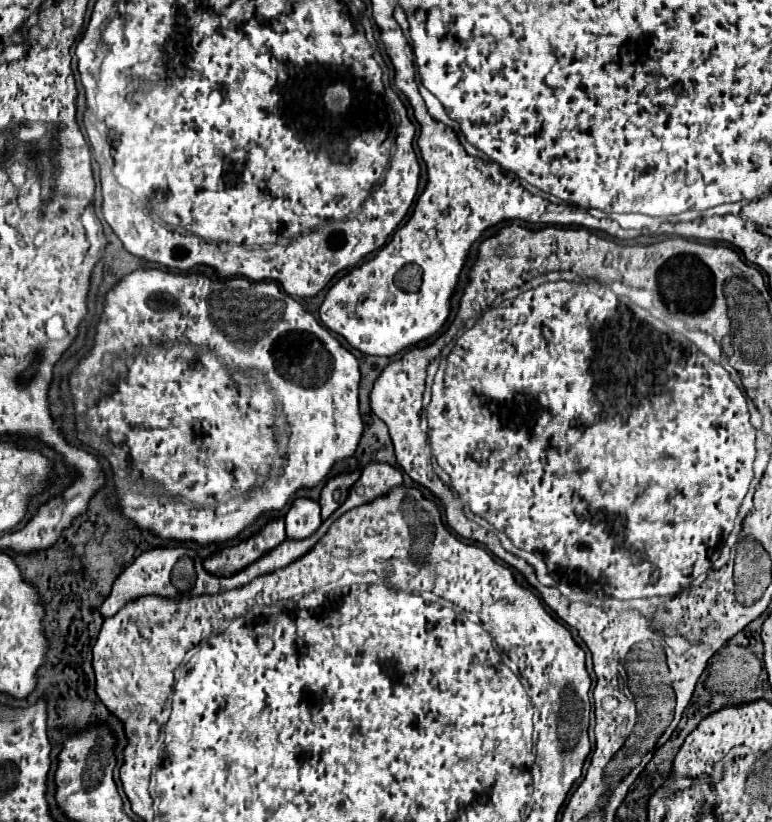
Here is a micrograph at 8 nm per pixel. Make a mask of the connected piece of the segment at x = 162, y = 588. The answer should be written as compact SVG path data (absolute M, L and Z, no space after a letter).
M157 546L157 548L151 548L151 550L145 550L133 564L129 564L121 574L119 578L115 580L113 584L113 590L109 594L109 598L103 602L101 606L101 614L107 618L107 616L113 616L127 600L133 600L137 598L139 594L141 596L147 596L147 594L159 594L159 596L173 596L177 594L177 588L171 584L171 568L173 564L179 560L179 556L187 554L189 548L185 546Z

